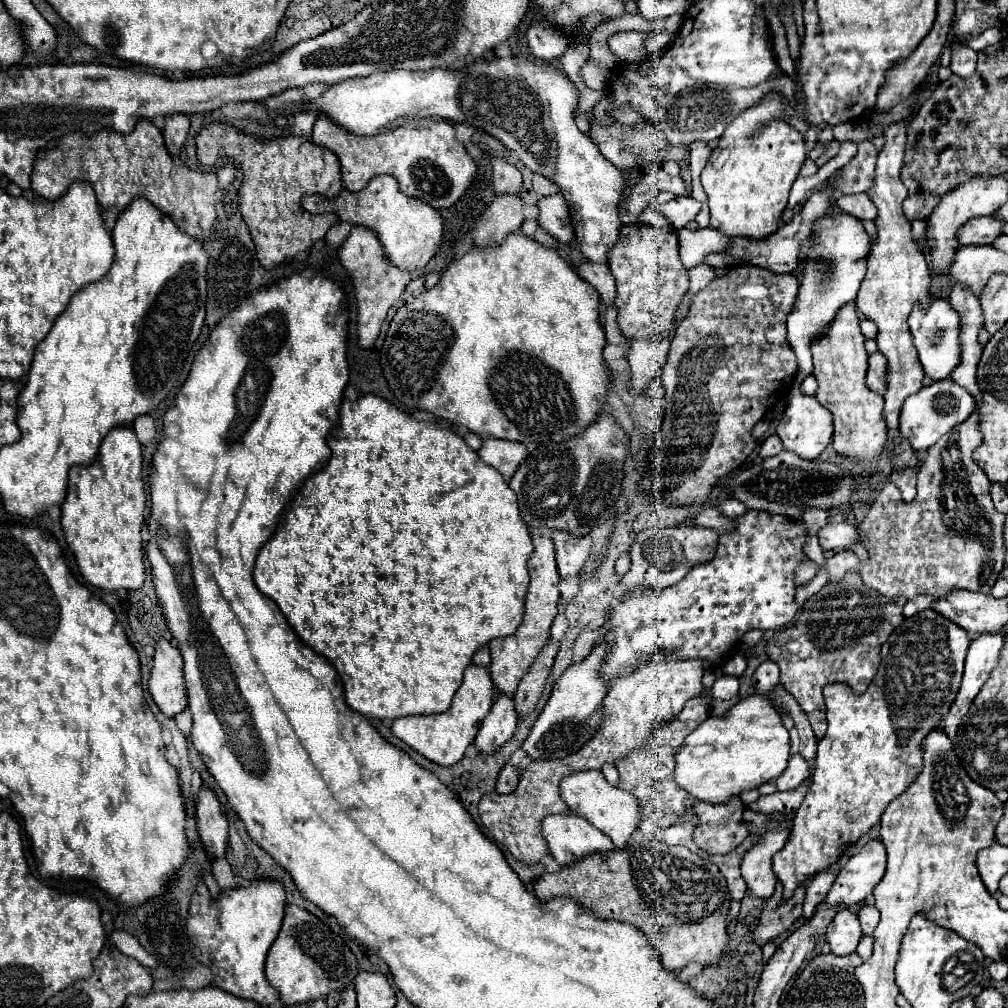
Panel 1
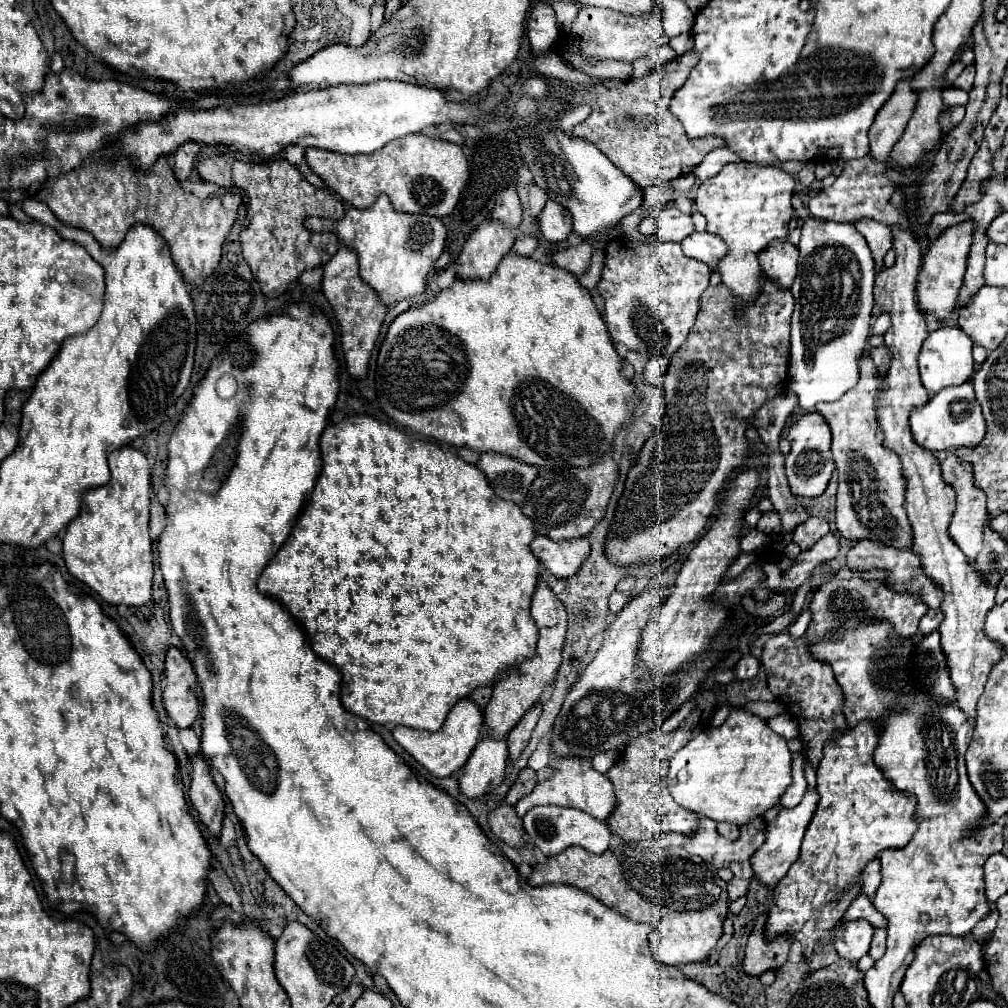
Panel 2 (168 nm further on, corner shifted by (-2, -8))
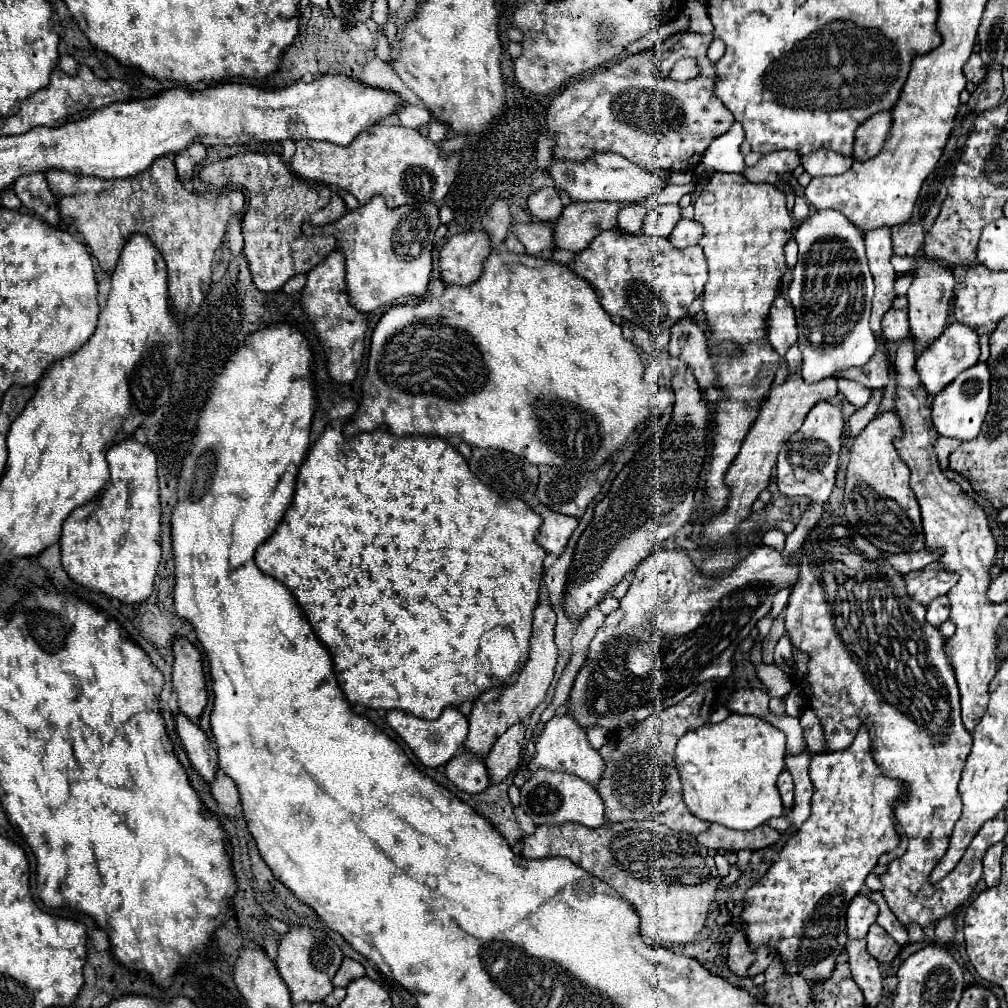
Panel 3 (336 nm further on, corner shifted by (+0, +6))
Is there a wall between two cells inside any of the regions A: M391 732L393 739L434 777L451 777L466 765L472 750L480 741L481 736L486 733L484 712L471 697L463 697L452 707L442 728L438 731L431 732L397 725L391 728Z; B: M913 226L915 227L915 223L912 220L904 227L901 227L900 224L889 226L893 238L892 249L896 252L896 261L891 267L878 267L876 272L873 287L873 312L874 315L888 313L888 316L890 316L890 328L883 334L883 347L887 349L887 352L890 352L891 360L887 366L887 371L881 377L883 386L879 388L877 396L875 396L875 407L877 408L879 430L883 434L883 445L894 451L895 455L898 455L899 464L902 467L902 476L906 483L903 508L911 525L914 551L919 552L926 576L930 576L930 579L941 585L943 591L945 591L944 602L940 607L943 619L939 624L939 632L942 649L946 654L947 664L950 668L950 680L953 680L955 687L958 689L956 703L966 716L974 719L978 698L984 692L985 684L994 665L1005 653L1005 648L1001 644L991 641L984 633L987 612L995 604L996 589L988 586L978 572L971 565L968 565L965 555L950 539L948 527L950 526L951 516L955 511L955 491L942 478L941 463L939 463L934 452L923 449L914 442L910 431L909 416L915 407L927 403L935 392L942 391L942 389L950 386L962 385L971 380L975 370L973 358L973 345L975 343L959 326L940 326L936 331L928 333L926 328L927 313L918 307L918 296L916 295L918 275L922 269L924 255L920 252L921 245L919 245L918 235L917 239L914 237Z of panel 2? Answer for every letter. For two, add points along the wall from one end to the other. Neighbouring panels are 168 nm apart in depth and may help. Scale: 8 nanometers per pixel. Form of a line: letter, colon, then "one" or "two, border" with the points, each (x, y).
A: one
B: two, border (929, 333), (920, 345), (916, 361), (919, 379), (930, 396)

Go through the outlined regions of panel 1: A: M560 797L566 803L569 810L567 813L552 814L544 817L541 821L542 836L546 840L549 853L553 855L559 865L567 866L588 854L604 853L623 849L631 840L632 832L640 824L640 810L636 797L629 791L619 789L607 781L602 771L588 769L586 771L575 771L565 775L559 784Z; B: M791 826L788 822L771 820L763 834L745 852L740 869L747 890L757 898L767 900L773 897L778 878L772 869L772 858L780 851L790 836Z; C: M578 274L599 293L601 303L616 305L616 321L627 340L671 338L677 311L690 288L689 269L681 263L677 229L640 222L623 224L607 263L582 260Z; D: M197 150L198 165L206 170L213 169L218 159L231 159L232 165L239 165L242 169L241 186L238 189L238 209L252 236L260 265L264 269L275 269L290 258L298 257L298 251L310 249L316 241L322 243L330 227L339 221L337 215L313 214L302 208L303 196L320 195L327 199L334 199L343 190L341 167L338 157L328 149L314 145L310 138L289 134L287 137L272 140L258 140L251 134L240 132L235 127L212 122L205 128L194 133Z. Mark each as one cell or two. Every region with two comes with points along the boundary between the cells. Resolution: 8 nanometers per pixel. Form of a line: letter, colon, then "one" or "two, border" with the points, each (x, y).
A: two, border (568, 810), (581, 814), (593, 826), (601, 830), (615, 848)
B: one
C: two, border (607, 263), (615, 286), (613, 304)
D: one

